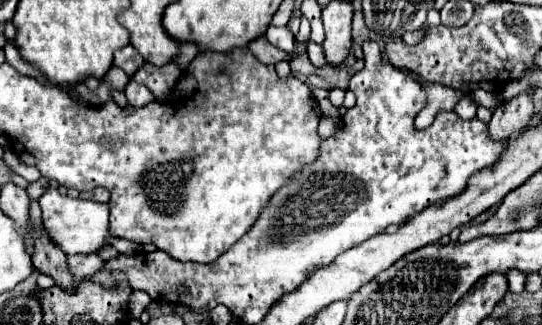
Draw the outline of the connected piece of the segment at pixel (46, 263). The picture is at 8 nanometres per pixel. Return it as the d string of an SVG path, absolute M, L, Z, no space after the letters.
M47 231L41 233L41 237L35 237L35 253L33 253L33 265L39 273L45 273L49 277L55 279L57 287L63 287L65 291L75 291L75 287L79 285L73 275L69 273L67 267L67 255L55 247L53 243L49 243Z

